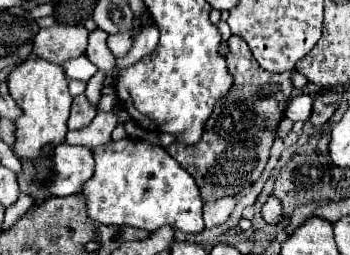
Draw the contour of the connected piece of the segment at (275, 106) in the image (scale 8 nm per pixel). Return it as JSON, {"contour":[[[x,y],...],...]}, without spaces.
{"contour":[[[238,36],[228,38],[226,64],[230,68],[230,74],[234,76],[234,84],[230,88],[230,94],[218,100],[214,116],[206,120],[202,142],[172,142],[166,146],[168,154],[174,156],[174,160],[178,160],[182,168],[186,168],[188,174],[194,178],[204,202],[214,202],[224,196],[236,196],[240,194],[240,190],[250,188],[260,178],[292,92],[290,72],[272,74],[262,70],[246,42],[238,40]]]}

